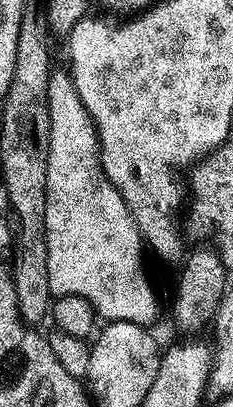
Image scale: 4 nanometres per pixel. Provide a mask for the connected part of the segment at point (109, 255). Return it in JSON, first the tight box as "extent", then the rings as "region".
{"extent":[47,66,159,325],"region":[[[65,66],[54,67],[47,82],[47,282],[50,295],[85,297],[100,319],[152,325],[159,310],[144,270],[141,232],[101,168],[97,131]]]}

